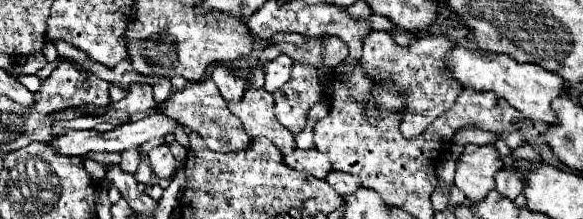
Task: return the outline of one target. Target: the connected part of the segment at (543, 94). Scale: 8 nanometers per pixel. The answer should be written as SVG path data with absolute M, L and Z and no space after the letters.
M455 47L453 51L449 51L447 67L449 71L455 73L455 79L459 79L463 87L497 93L499 97L509 101L511 107L521 111L525 119L539 121L545 125L557 123L557 115L551 109L551 101L565 95L567 89L567 83L563 81L563 77L559 77L559 73L551 73L541 65L533 65L533 63L517 63L507 55L497 55L497 53L483 55L479 51L469 51L465 47Z

